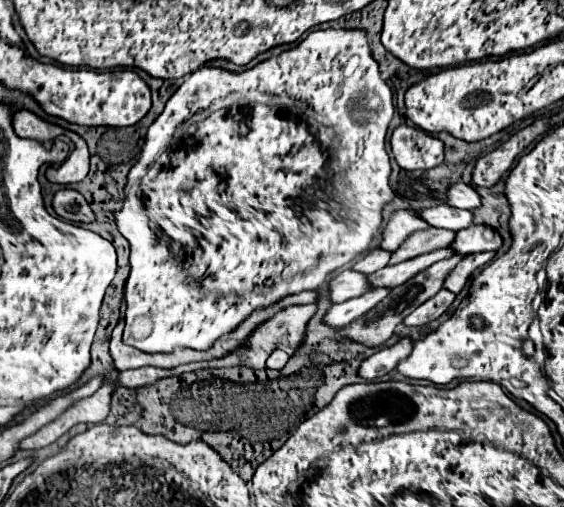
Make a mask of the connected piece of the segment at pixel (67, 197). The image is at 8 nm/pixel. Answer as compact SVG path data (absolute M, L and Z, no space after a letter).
M60 189L56 195L54 195L54 211L70 221L70 223L82 223L82 221L94 221L94 213L90 209L90 205L86 203L86 199L76 191L76 189Z

